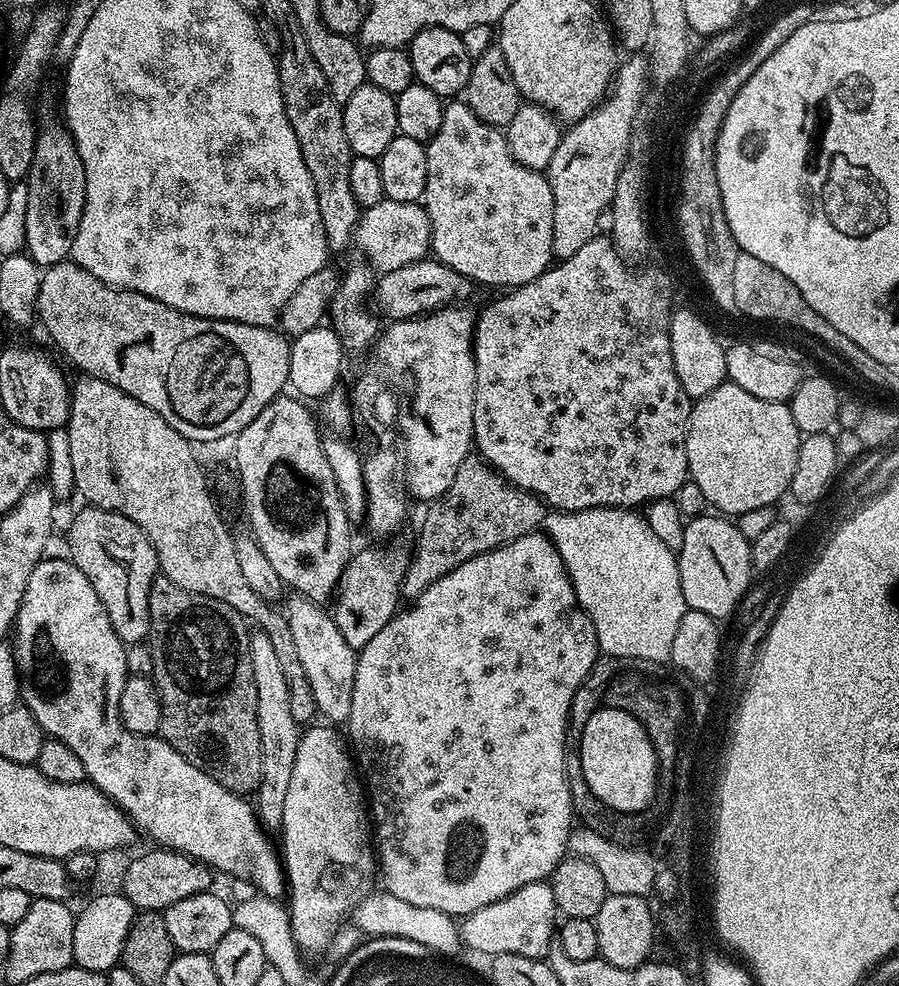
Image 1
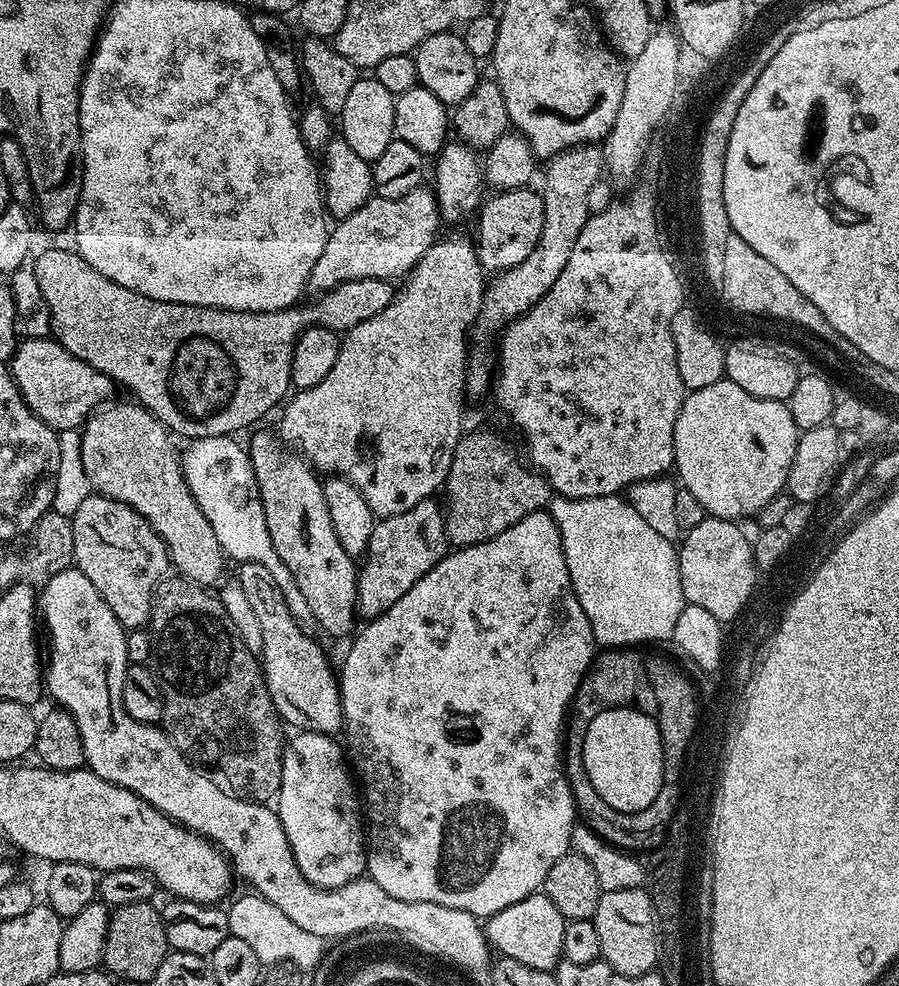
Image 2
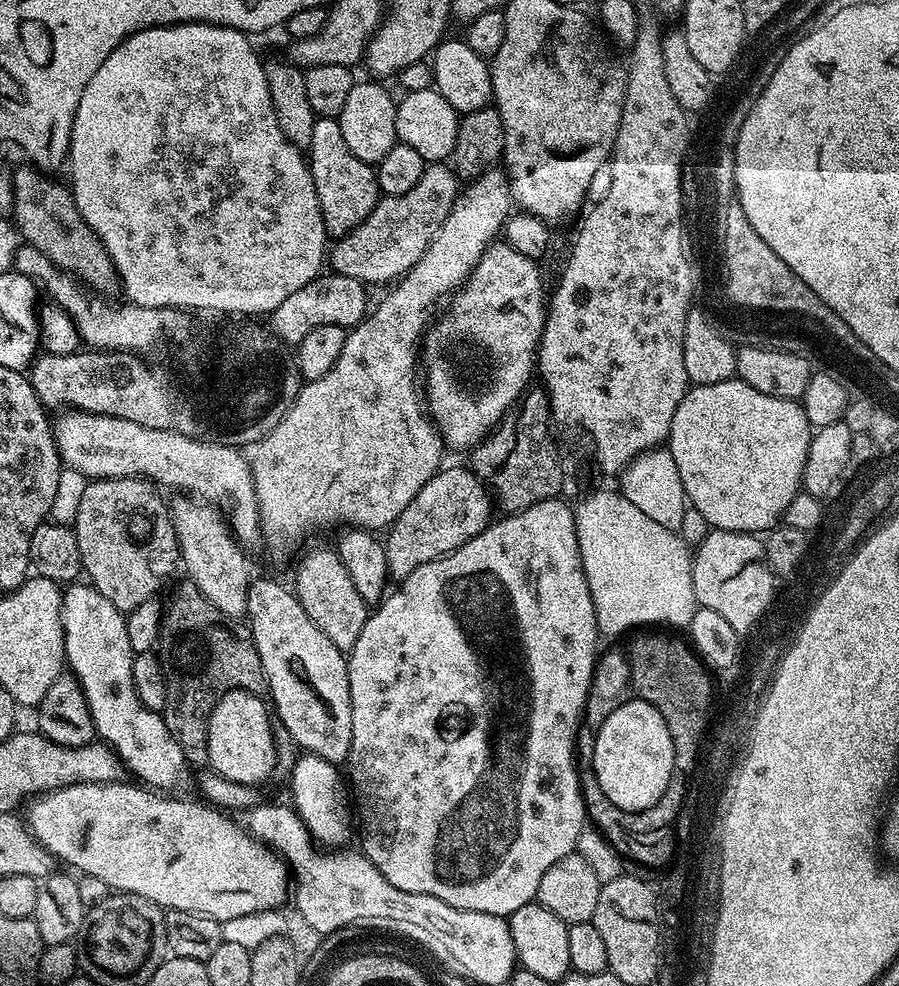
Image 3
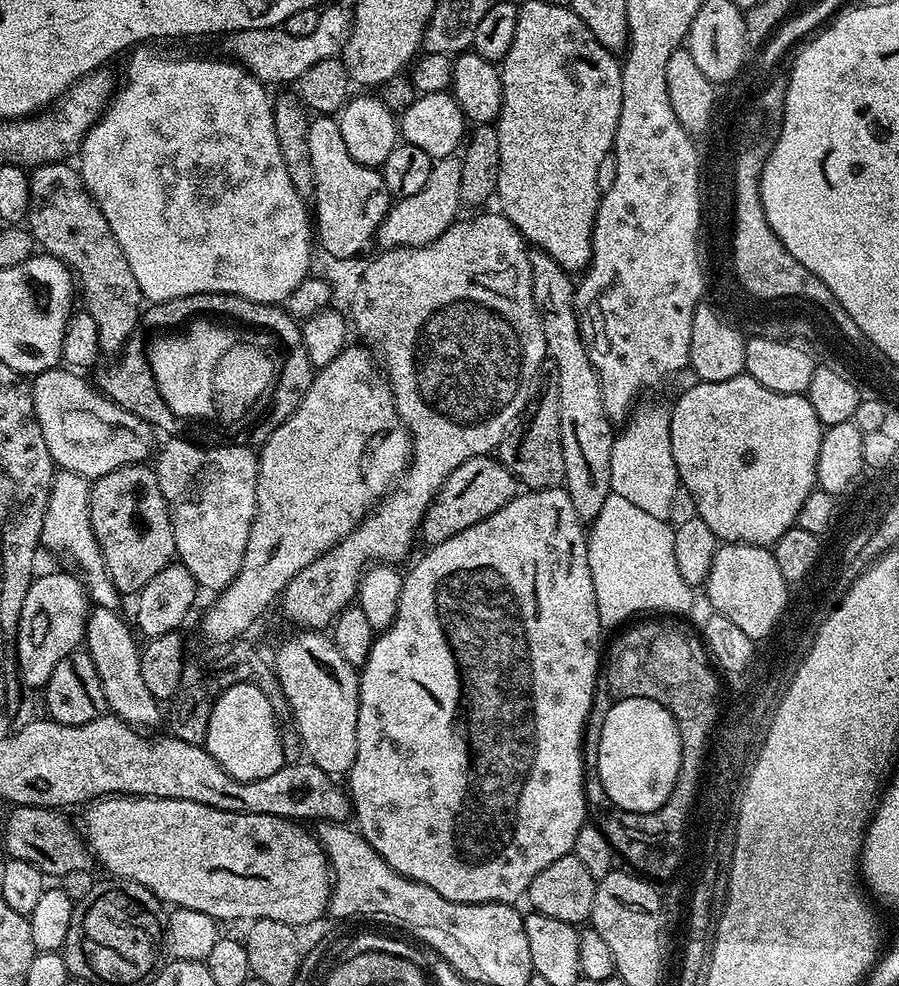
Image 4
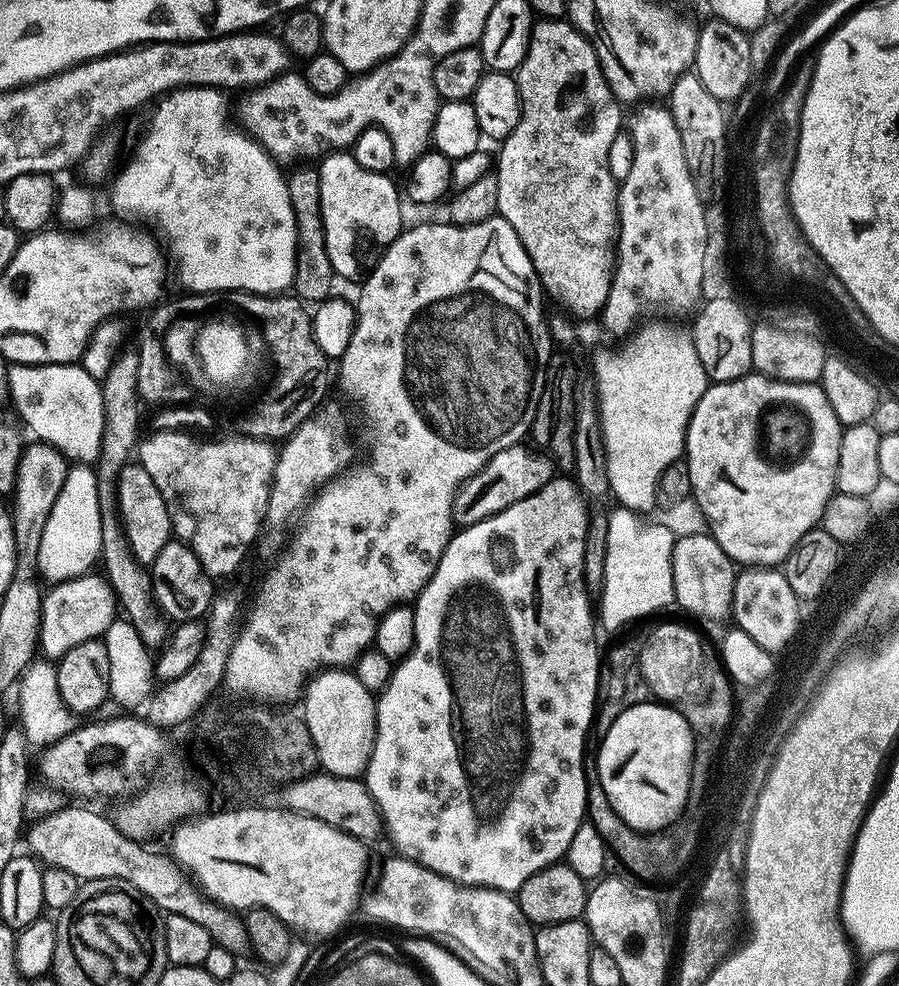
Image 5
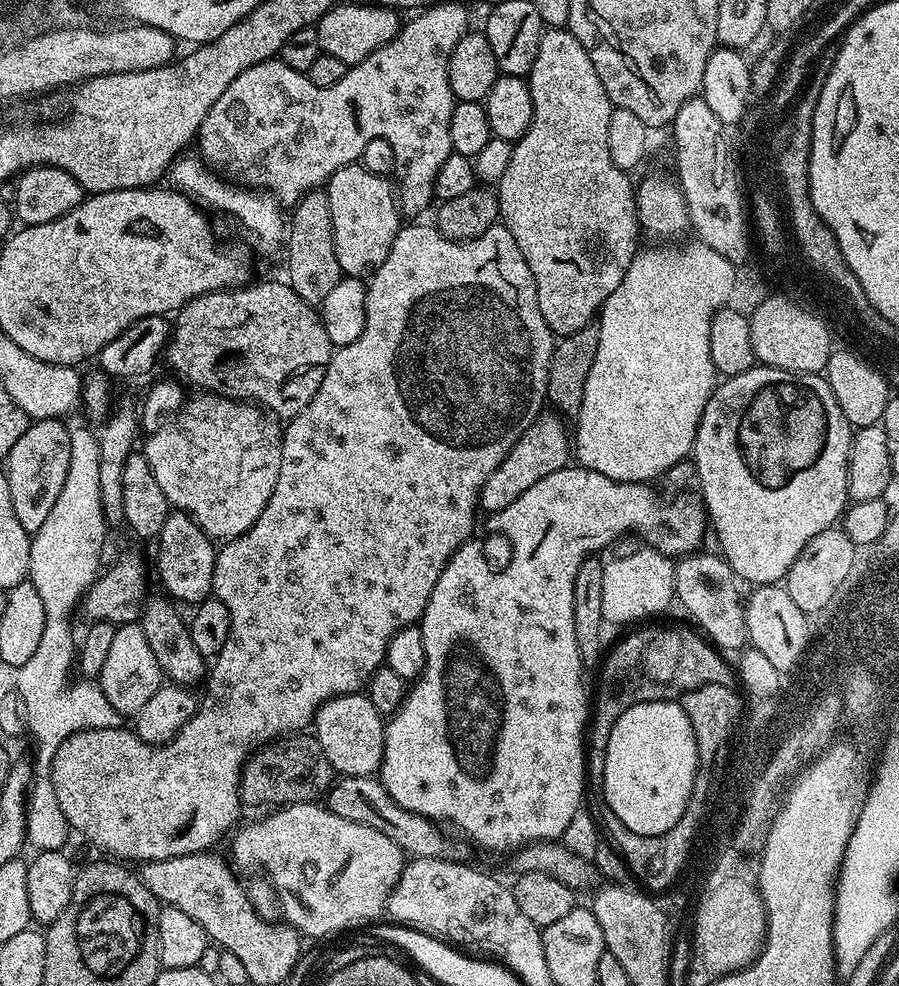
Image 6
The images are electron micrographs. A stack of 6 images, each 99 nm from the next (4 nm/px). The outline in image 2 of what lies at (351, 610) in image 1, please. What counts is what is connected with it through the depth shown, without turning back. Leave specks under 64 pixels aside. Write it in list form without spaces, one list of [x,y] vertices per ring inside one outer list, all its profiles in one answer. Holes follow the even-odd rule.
[[[429,498],[402,514],[385,516],[372,525],[368,551],[362,557],[356,577],[356,606],[364,618],[381,616],[402,594],[422,578],[450,551],[446,512]]]

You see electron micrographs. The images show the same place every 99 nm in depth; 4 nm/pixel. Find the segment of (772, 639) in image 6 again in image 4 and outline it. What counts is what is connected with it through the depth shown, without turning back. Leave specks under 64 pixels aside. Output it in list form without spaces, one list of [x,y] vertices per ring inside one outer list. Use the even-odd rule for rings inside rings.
[[[721,543],[710,566],[707,588],[712,608],[734,622],[755,642],[760,642],[763,636],[771,637],[777,631],[789,607],[789,581],[782,578],[776,553],[768,546]]]

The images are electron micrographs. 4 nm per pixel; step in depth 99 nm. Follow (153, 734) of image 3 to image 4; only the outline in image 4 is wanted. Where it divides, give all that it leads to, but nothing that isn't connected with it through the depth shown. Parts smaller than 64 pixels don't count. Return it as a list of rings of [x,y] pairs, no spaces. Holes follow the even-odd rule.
[[[93,607],[86,629],[86,650],[90,658],[94,658],[94,666],[98,666],[98,676],[102,678],[102,688],[111,715],[131,724],[137,730],[148,730],[144,728],[154,727],[159,720],[161,723],[161,705],[154,698],[154,694],[150,694],[146,681],[142,678],[141,645],[136,644],[137,637],[130,624],[129,628],[127,622],[114,609]]]

